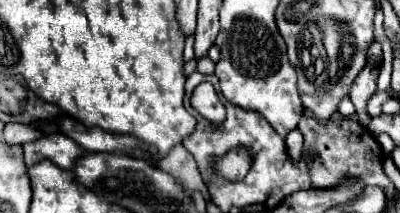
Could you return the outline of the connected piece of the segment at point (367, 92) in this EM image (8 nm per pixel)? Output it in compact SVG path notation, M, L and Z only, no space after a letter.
M380 64L376 66L366 66L358 76L356 82L352 84L350 90L350 100L354 104L356 113L359 117L359 123L367 127L371 121L371 116L367 111L367 102L376 92L376 80L378 80L378 72L380 72Z

